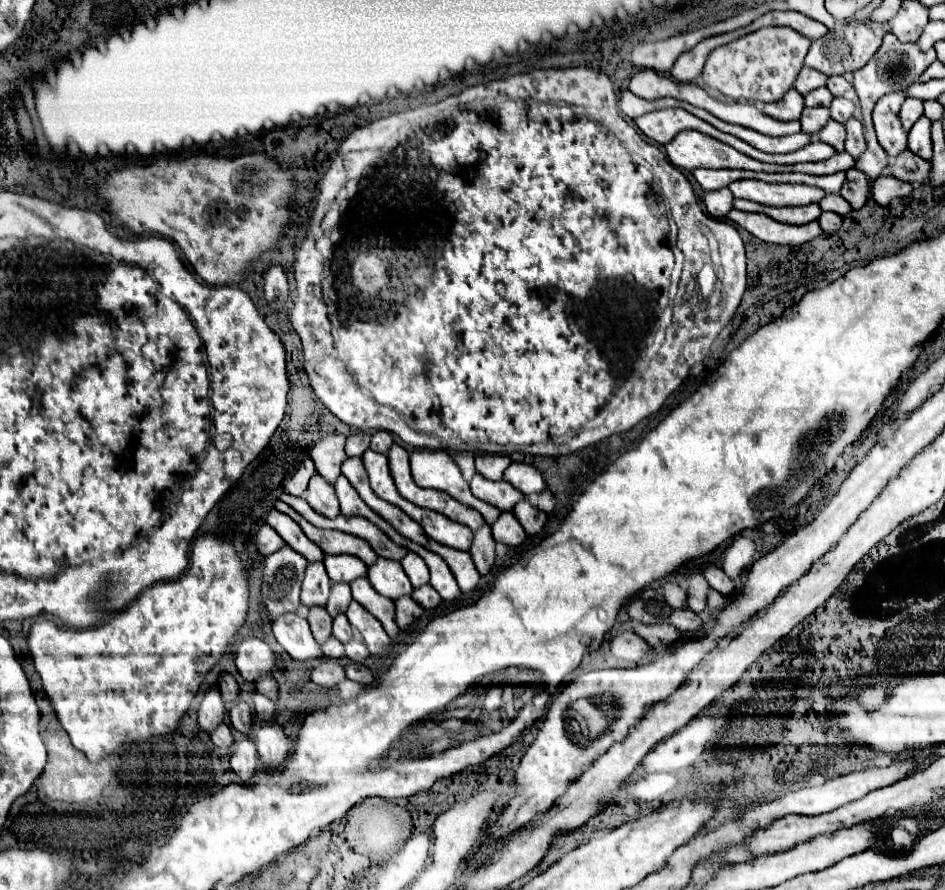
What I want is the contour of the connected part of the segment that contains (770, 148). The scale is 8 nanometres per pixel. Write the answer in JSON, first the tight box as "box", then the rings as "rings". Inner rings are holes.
{"box":[691,106,811,154],"rings":[[[691,106],[691,114],[695,114],[697,118],[709,122],[711,126],[719,128],[721,132],[729,132],[741,140],[745,140],[747,144],[751,144],[753,148],[761,150],[761,152],[771,152],[771,154],[787,154],[787,152],[793,152],[793,150],[799,150],[803,146],[807,146],[811,142],[811,136],[809,134],[791,134],[791,136],[781,136],[781,138],[775,138],[775,136],[765,136],[761,132],[755,132],[751,128],[743,128],[743,126],[737,126],[737,124],[729,124],[729,122],[723,122],[719,118],[713,118],[709,112],[705,110],[699,110],[695,106]]]}

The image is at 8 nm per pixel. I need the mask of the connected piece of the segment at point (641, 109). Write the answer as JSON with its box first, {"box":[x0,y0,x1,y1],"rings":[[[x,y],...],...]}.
{"box":[619,90,685,120],"rings":[[[625,90],[621,94],[621,100],[619,100],[619,108],[623,114],[627,114],[631,120],[647,114],[647,112],[653,112],[653,110],[663,110],[663,108],[683,108],[685,102],[679,102],[675,98],[659,98],[659,100],[643,100],[639,96],[635,96],[633,92]]]}

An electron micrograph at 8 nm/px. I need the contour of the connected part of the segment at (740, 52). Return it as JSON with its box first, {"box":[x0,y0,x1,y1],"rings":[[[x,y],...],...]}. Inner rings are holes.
{"box":[703,28,809,102],"rings":[[[761,28],[727,46],[715,48],[703,68],[703,80],[709,88],[737,102],[775,102],[793,88],[793,82],[803,68],[803,58],[809,50],[809,40],[789,28]]]}

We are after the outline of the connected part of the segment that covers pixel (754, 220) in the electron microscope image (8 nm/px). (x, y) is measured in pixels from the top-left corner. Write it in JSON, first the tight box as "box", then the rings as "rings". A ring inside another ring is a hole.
{"box":[727,210,823,246],"rings":[[[731,210],[727,220],[735,222],[737,226],[751,232],[755,238],[769,242],[769,244],[801,246],[823,234],[817,220],[809,222],[805,226],[791,226],[791,224],[777,222],[777,220],[769,218],[767,214],[753,214],[753,212],[741,212],[741,210]]]}

